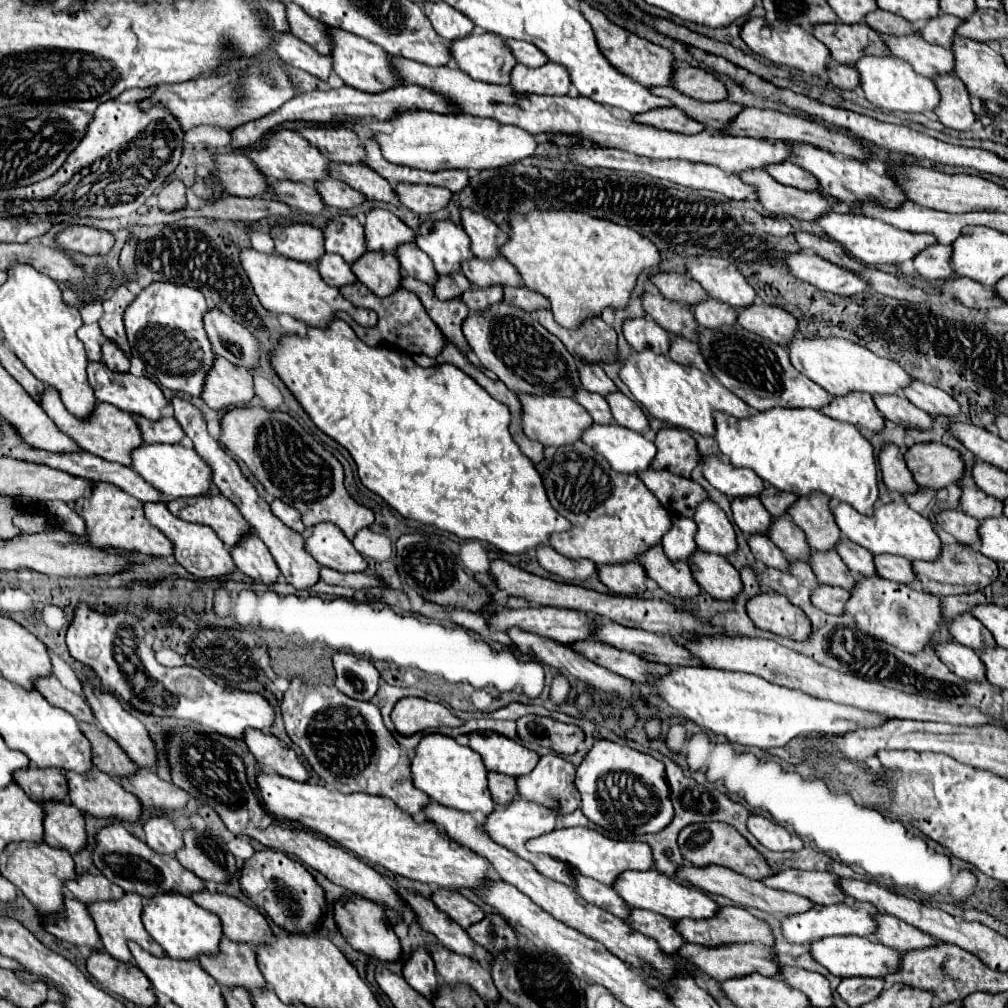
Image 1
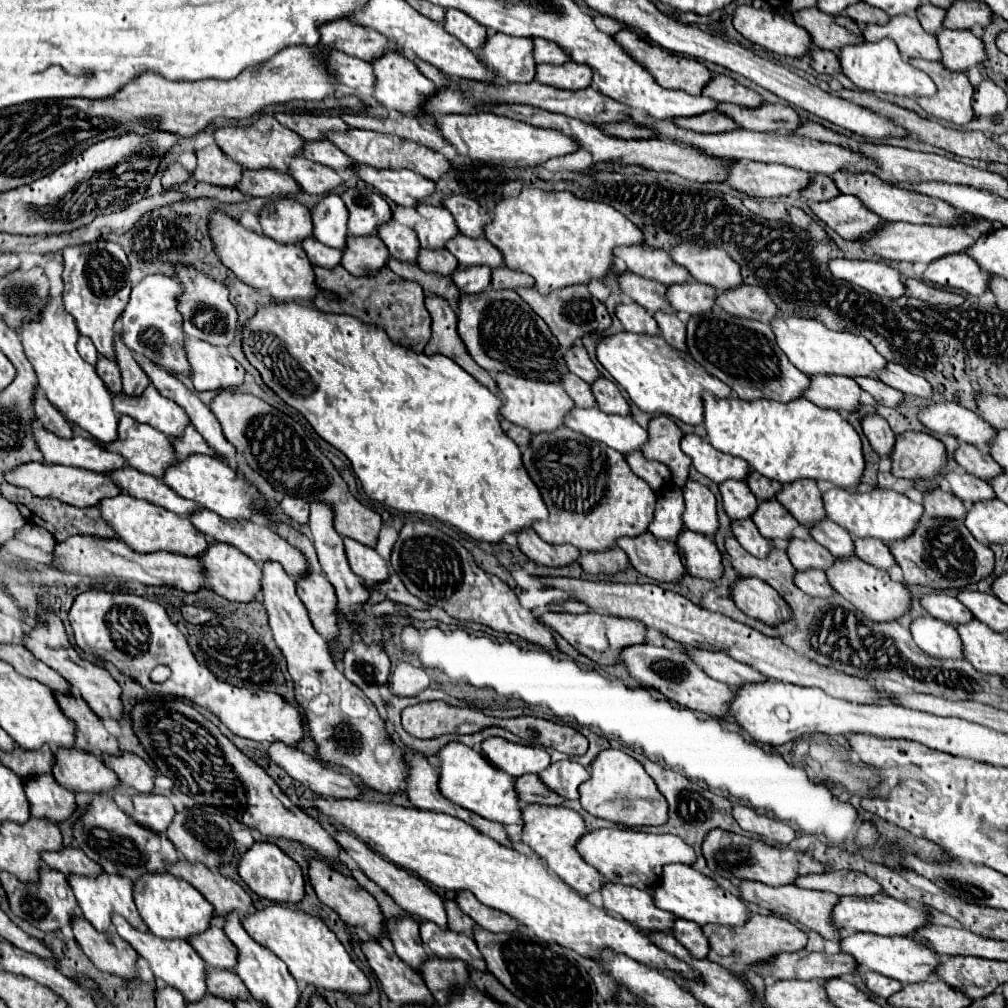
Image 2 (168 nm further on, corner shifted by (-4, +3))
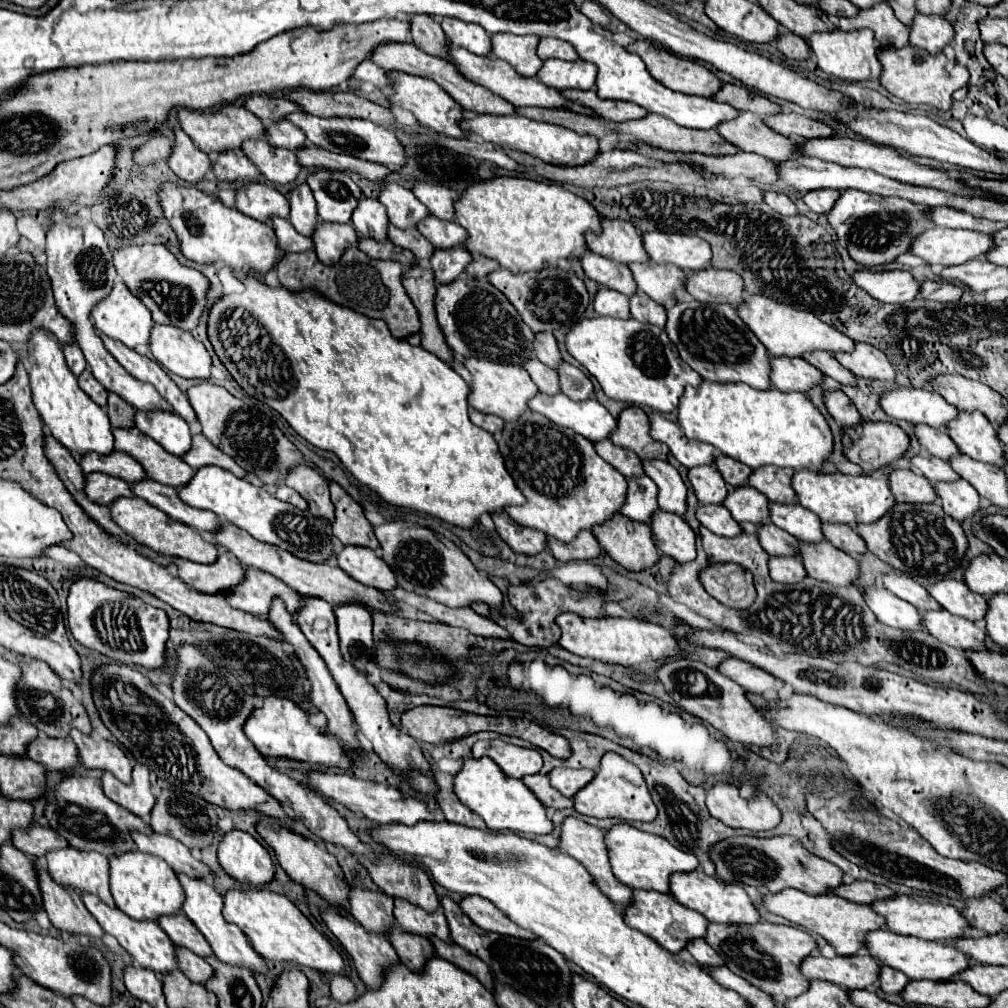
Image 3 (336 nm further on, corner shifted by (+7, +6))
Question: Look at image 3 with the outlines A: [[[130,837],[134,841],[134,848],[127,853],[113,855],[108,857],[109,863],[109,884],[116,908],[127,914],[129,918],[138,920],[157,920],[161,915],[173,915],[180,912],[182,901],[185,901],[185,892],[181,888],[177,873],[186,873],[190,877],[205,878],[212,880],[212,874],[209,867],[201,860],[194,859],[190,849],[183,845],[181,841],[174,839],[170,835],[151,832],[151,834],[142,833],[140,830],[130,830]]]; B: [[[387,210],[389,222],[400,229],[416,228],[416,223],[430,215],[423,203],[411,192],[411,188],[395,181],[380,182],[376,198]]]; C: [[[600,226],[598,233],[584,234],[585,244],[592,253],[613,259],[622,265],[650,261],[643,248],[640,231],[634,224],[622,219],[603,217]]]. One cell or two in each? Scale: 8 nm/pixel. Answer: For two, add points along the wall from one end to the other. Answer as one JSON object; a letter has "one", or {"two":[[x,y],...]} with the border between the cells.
{"A":{"two":[[136,848],[142,852],[148,852],[162,858],[176,874]]},"B":"one","C":"one"}

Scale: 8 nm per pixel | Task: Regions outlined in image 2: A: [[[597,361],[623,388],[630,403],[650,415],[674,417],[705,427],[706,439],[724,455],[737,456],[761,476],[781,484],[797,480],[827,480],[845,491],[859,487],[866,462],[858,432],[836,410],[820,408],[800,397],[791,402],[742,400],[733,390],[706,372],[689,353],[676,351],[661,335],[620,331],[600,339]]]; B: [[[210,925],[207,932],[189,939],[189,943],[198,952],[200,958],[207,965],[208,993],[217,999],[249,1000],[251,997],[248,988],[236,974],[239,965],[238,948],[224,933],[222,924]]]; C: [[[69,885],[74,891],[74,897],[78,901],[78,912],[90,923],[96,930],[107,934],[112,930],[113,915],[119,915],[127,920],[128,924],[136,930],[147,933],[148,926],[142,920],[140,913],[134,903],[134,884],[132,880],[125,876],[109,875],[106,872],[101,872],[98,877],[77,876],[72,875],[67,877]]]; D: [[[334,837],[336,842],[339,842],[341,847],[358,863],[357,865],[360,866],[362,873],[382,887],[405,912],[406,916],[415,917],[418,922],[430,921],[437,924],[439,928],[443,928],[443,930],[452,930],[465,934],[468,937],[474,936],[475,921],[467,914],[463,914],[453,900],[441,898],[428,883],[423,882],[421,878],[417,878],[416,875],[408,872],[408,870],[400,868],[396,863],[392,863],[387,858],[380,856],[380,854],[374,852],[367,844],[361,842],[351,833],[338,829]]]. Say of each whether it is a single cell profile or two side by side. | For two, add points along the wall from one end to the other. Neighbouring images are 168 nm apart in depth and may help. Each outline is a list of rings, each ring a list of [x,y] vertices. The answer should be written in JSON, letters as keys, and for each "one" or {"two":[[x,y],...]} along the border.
{"A":{"two":[[732,392],[728,397],[718,397],[711,392],[706,392],[702,396],[702,425]]},"B":{"two":[[207,966],[210,965],[234,971]]},"C":"one","D":{"two":[[445,900],[443,904],[449,929]]}}

